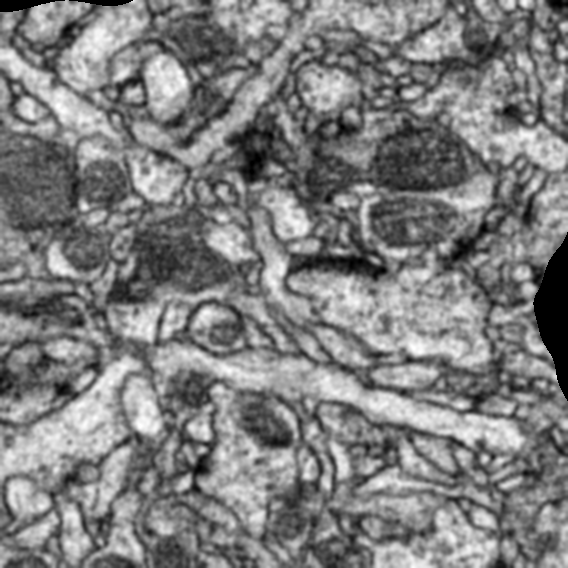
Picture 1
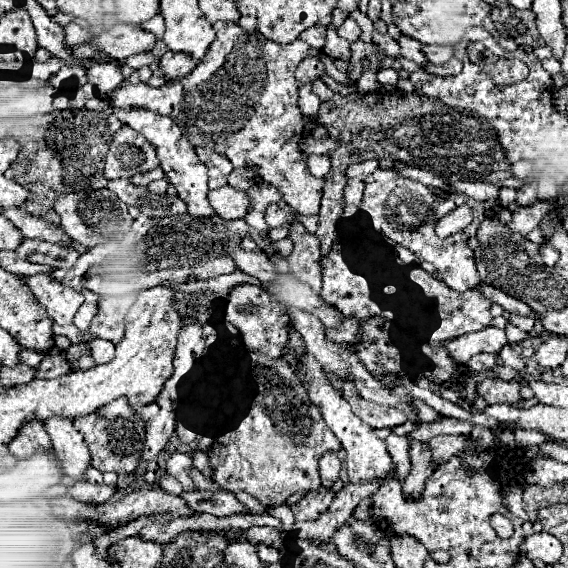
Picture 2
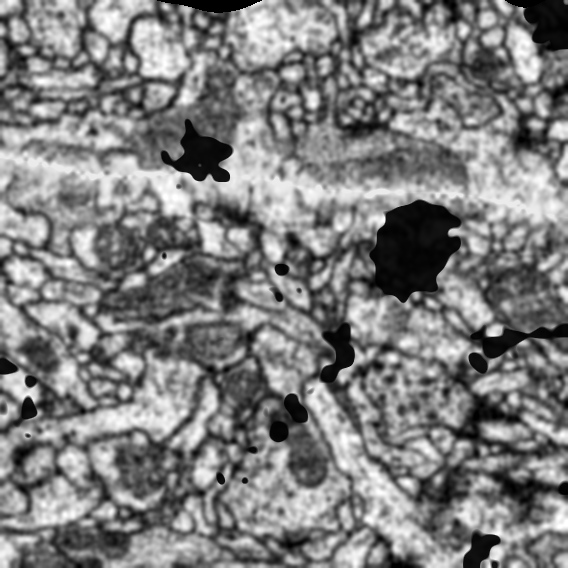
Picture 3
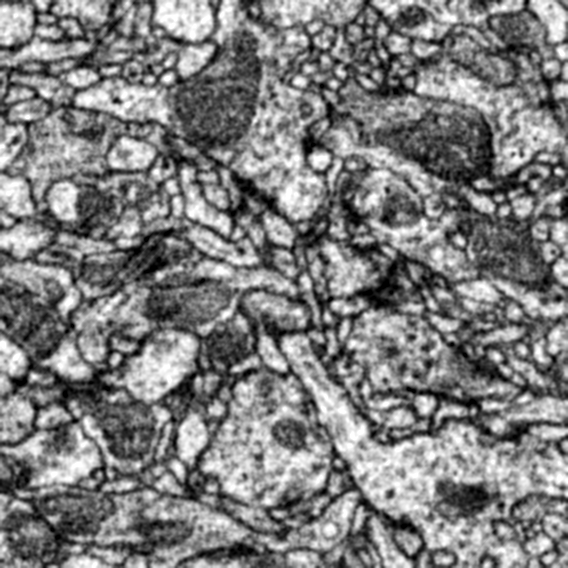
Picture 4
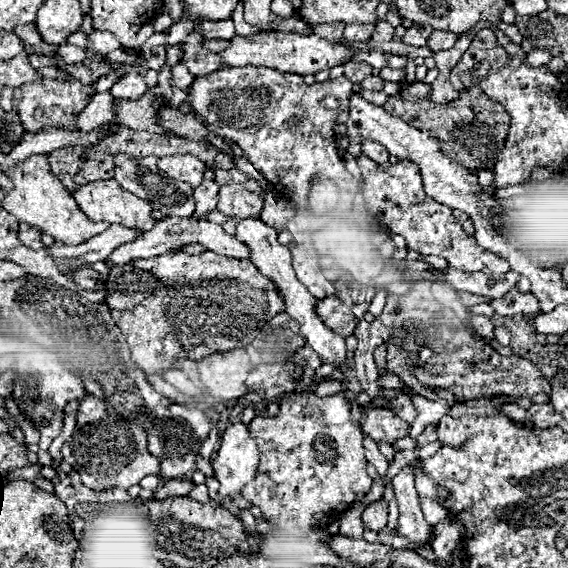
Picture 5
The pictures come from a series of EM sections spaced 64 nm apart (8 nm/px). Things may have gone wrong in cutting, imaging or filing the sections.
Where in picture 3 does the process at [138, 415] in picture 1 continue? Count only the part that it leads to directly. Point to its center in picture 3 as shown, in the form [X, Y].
[207, 470]

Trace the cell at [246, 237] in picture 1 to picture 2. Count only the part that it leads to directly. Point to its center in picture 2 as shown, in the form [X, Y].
[231, 204]

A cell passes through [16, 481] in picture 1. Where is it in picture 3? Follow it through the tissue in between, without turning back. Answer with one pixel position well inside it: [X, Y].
[38, 463]

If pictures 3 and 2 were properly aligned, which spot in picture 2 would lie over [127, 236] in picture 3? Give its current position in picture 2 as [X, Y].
[108, 199]

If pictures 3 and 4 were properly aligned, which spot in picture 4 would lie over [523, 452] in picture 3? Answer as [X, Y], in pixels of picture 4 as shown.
[507, 410]

